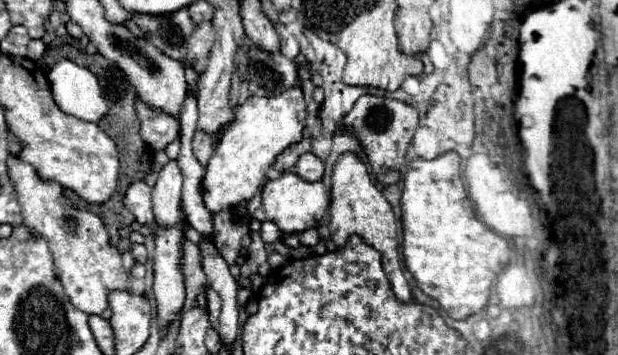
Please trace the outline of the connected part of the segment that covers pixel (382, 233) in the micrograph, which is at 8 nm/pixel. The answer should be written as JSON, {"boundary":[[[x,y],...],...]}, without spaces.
{"boundary":[[[344,153],[336,161],[336,167],[332,171],[332,203],[330,203],[330,237],[336,243],[336,247],[344,247],[350,235],[360,235],[364,243],[374,247],[382,253],[382,267],[390,279],[392,291],[398,301],[408,303],[412,299],[410,285],[402,273],[400,267],[400,253],[398,253],[398,233],[396,233],[396,219],[392,213],[390,203],[386,197],[376,189],[376,185],[370,179],[368,167],[354,155]]]}

